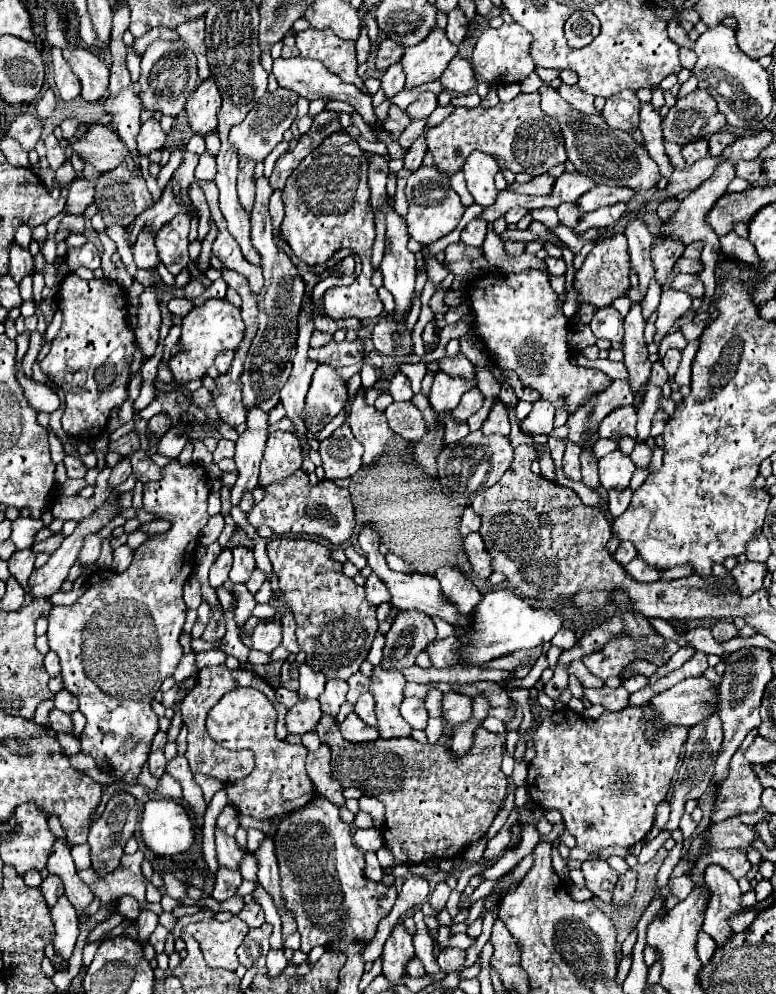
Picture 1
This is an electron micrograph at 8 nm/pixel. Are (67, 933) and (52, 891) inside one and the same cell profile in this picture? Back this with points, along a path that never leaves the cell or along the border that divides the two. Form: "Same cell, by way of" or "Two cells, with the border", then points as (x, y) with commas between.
Two cells, with the border (51, 910), (52, 907), (54, 907), (54, 905), (56, 905), (56, 903), (61, 898), (63, 898), (65, 894)

